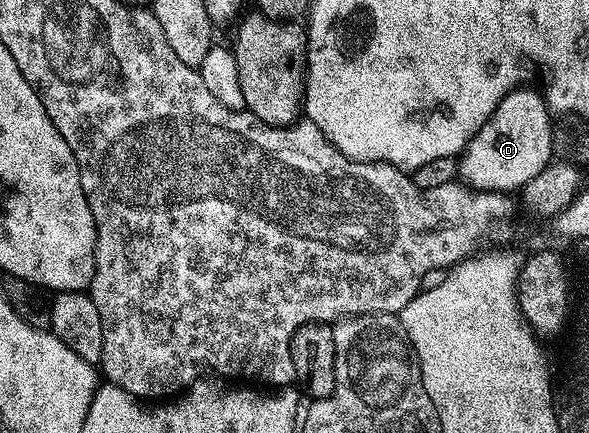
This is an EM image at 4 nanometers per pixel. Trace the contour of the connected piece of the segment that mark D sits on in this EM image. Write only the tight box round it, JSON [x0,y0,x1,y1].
[460,87,554,194]

